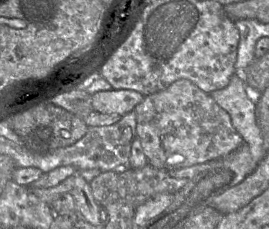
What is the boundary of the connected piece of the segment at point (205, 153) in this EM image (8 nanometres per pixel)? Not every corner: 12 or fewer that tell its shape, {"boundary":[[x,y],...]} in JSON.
{"boundary":[[190,80],[144,96],[136,136],[149,165],[226,156],[243,139]]}

